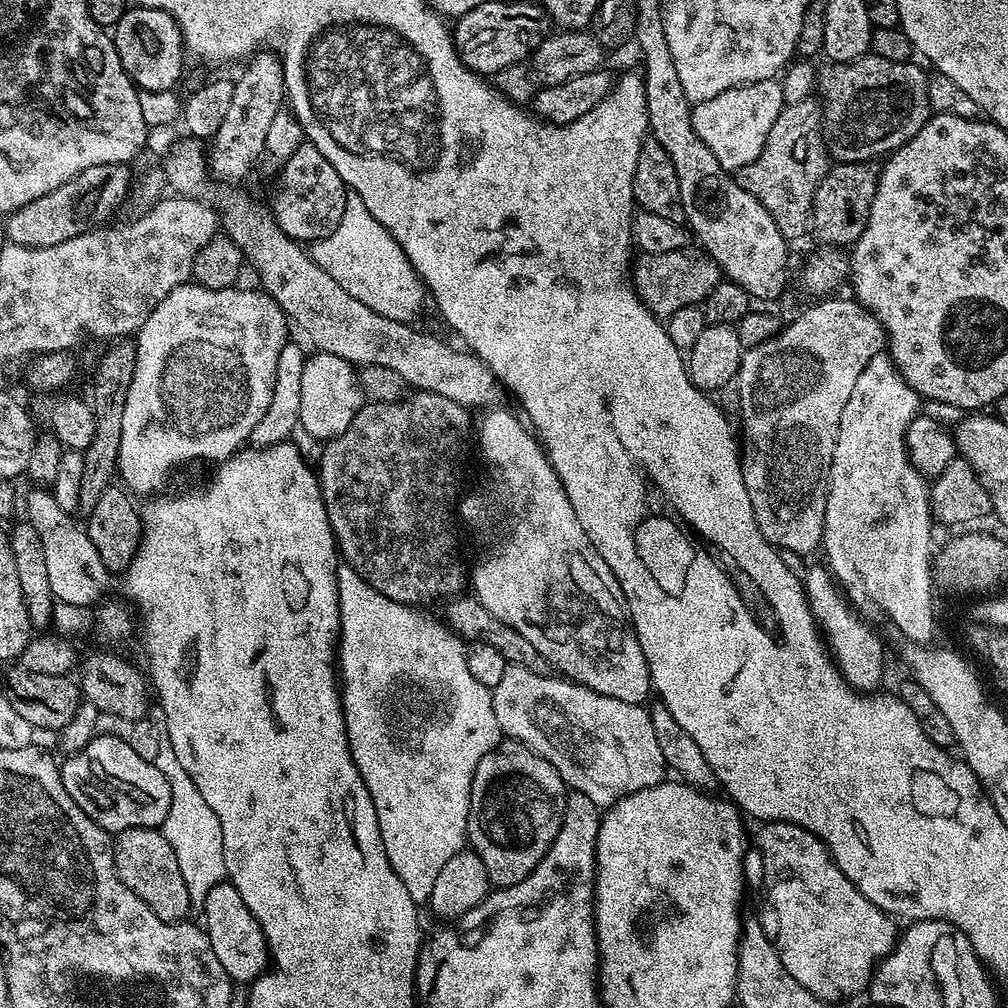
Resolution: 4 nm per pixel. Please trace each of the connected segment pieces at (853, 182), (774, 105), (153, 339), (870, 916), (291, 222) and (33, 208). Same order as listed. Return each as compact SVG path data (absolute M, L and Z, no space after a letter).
M859 160L845 164L836 162L829 167L814 194L810 221L811 235L816 235L821 245L851 246L856 243L862 230L866 230L866 222L870 218L870 206L874 202L880 177L880 168L874 165L875 163Z
M779 79L739 84L736 88L722 90L722 94L695 105L692 110L692 125L698 138L710 146L710 154L718 158L721 166L735 170L748 166L754 162L754 158L758 158L758 154L762 154L770 126L774 126L774 118L778 118L784 105Z
M189 282L170 290L158 306L146 318L139 332L135 333L136 361L134 362L134 378L130 382L130 394L126 394L126 411L122 413L122 438L120 439L120 453L118 454L119 479L129 493L152 492L160 488L168 480L168 475L175 468L188 464L191 460L227 461L229 456L235 456L245 447L246 441L251 437L254 426L258 426L258 418L266 414L266 406L270 406L270 394L274 390L274 370L278 370L278 354L282 354L282 346L289 343L288 328L290 321L283 310L274 302L272 297L263 290L240 288L233 286L222 290L210 290L206 286Z
M781 820L764 822L757 828L760 829L753 840L751 837L751 847L744 855L744 879L749 889L760 888L764 905L758 919L764 925L766 935L772 937L772 945L782 958L782 966L794 982L806 986L806 990L820 1000L835 1002L863 993L872 981L876 965L896 947L897 921L874 906L874 902L870 902L870 898L866 898L846 874L842 874L840 867L832 861L831 852L813 832Z
M307 142L294 150L294 154L279 170L280 177L272 192L272 220L294 241L311 242L326 238L326 234L330 234L334 226L342 222L342 210L346 210L346 198L350 194L338 170L334 170L334 166L322 158L322 153Z
M115 164L90 166L82 170L82 174L74 174L74 178L70 178L70 182L62 182L58 190L50 190L50 194L42 194L42 198L34 198L34 202L7 213L5 220L8 221L4 224L7 239L27 248L41 248L78 238L83 232L91 232L107 225L109 219L104 217L104 188L108 184L106 180L117 175L118 168Z

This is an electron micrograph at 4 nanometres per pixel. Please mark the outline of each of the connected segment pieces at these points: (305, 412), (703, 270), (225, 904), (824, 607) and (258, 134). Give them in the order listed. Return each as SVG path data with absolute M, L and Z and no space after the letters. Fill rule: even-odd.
M316 350L305 359L302 366L302 410L299 427L304 428L308 436L319 442L332 440L350 422L354 422L354 414L364 407L366 397L360 388L357 369L350 362L338 358L338 354L326 354Z
M681 250L662 254L640 254L630 268L632 286L638 298L654 315L667 318L682 306L703 305L704 299L722 279L719 266L703 251Z
M231 882L220 885L218 890L206 894L202 905L204 920L202 927L208 933L210 946L214 946L214 954L218 962L222 962L222 970L232 981L239 981L239 976L255 978L265 975L270 964L268 955L268 937L262 934L262 926L254 918L254 914L242 902L242 894Z
M823 563L820 564L814 565L802 576L804 593L812 615L816 617L831 655L848 683L857 690L879 689L880 675L884 672L884 644L880 641L879 634L866 621L855 616L853 605L841 592L832 573Z
M261 50L251 57L243 65L240 77L234 80L234 95L230 98L230 106L227 113L222 118L222 126L218 126L216 135L210 140L210 172L213 177L225 180L226 185L236 186L239 180L244 180L248 176L248 171L256 164L256 159L265 155L266 136L269 133L270 122L274 119L274 114L278 114L285 103L284 94L284 62L275 51Z

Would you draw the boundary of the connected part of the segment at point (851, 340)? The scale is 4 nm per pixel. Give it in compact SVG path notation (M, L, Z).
M824 298L819 302L813 303L816 304L813 308L808 308L804 313L801 314L797 320L792 320L783 325L780 331L769 338L769 340L761 342L761 344L755 345L752 348L745 347L744 357L740 359L740 369L736 375L734 381L734 389L740 395L740 424L744 427L744 436L742 432L742 463L744 466L744 485L746 486L746 494L750 494L750 506L754 510L754 522L758 522L758 530L762 530L762 534L770 543L772 543L775 548L783 550L785 553L788 552L812 552L821 547L821 540L823 538L823 519L826 513L826 498L828 490L828 475L830 474L830 462L834 458L834 442L838 438L838 422L842 422L842 410L846 410L846 402L850 398L850 390L854 390L854 382L858 382L858 374L862 374L862 370L866 370L866 362L870 362L870 358L874 358L874 354L885 351L886 348L886 337L884 335L884 327L878 322L878 318L874 315L873 312L867 312L861 306L861 304L856 301L855 298L847 298L848 300L832 300L836 298Z

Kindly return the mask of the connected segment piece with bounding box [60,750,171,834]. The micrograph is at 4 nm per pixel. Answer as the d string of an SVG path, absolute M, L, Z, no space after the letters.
M84 751L71 753L61 763L60 777L66 792L70 794L79 808L96 824L102 826L109 834L119 834L127 828L160 828L163 827L166 815L170 810L170 782L160 770L156 772L136 772L132 780L128 780L128 800L124 800L124 792L116 796L112 788L100 788L100 780L108 784L108 772L104 776L92 776L92 772L80 772L80 760L84 760Z

